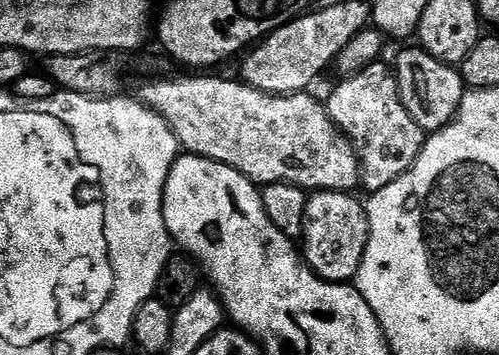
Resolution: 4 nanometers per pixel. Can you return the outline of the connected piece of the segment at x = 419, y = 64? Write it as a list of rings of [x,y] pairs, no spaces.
[[[421,47],[413,48],[404,50],[399,55],[398,62],[393,62],[392,68],[398,76],[400,99],[404,103],[404,107],[408,107],[408,115],[412,115],[412,119],[416,119],[416,123],[421,127],[422,132],[429,135],[438,132],[439,129],[442,129],[458,116],[458,108],[468,90],[466,84],[462,82],[461,72],[455,66],[446,65],[440,59],[428,55],[426,50]]]

